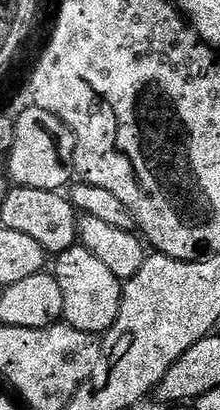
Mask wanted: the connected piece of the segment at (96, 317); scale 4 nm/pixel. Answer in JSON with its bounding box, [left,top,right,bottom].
[52,246,123,334]

